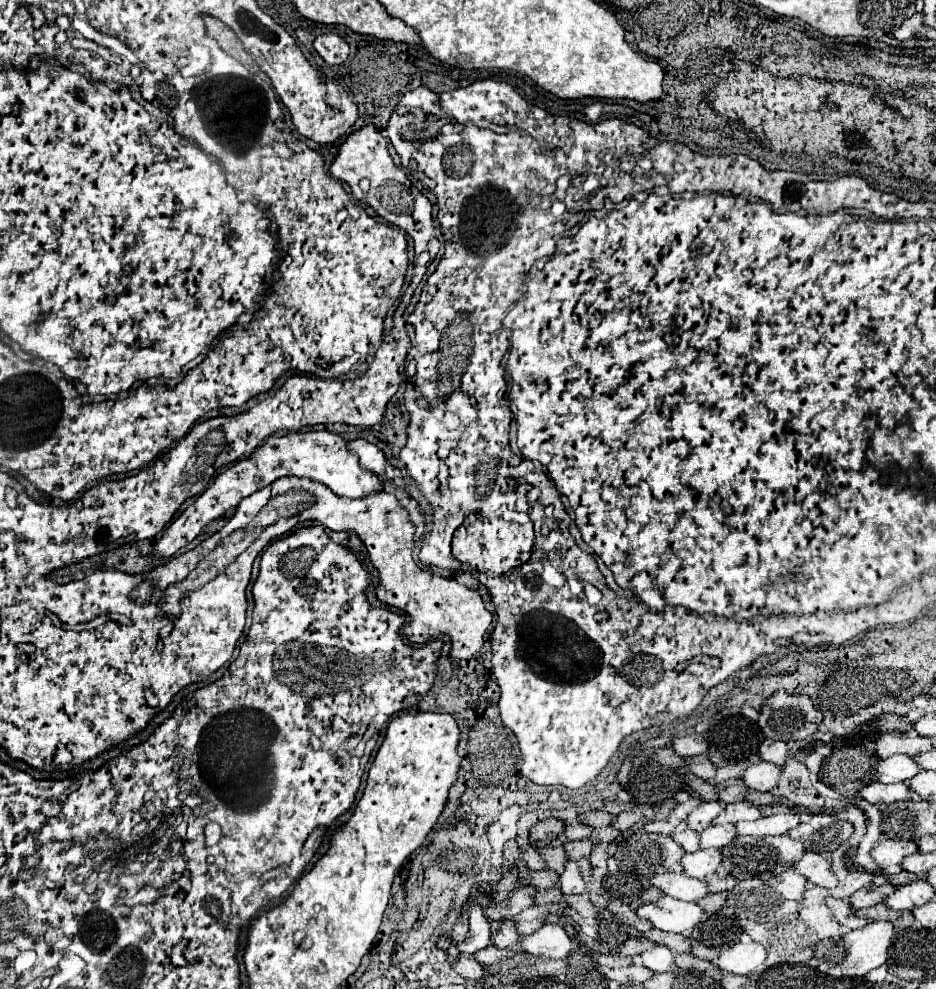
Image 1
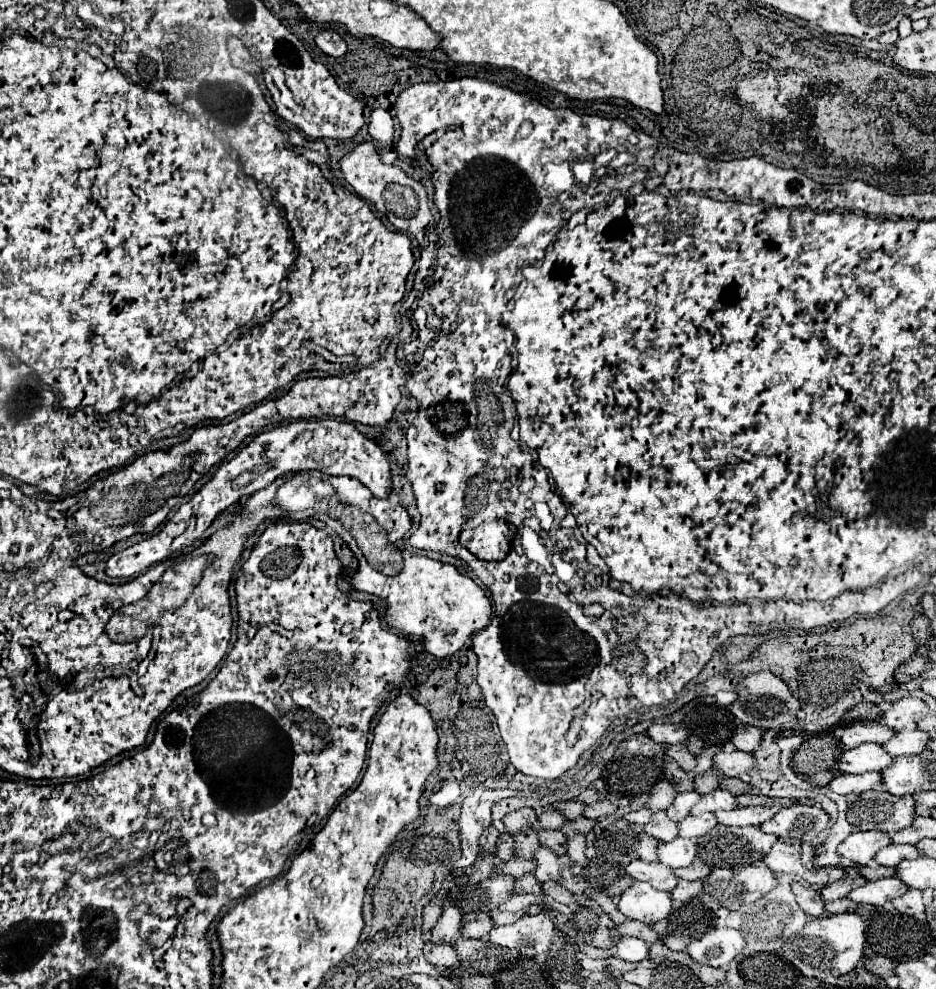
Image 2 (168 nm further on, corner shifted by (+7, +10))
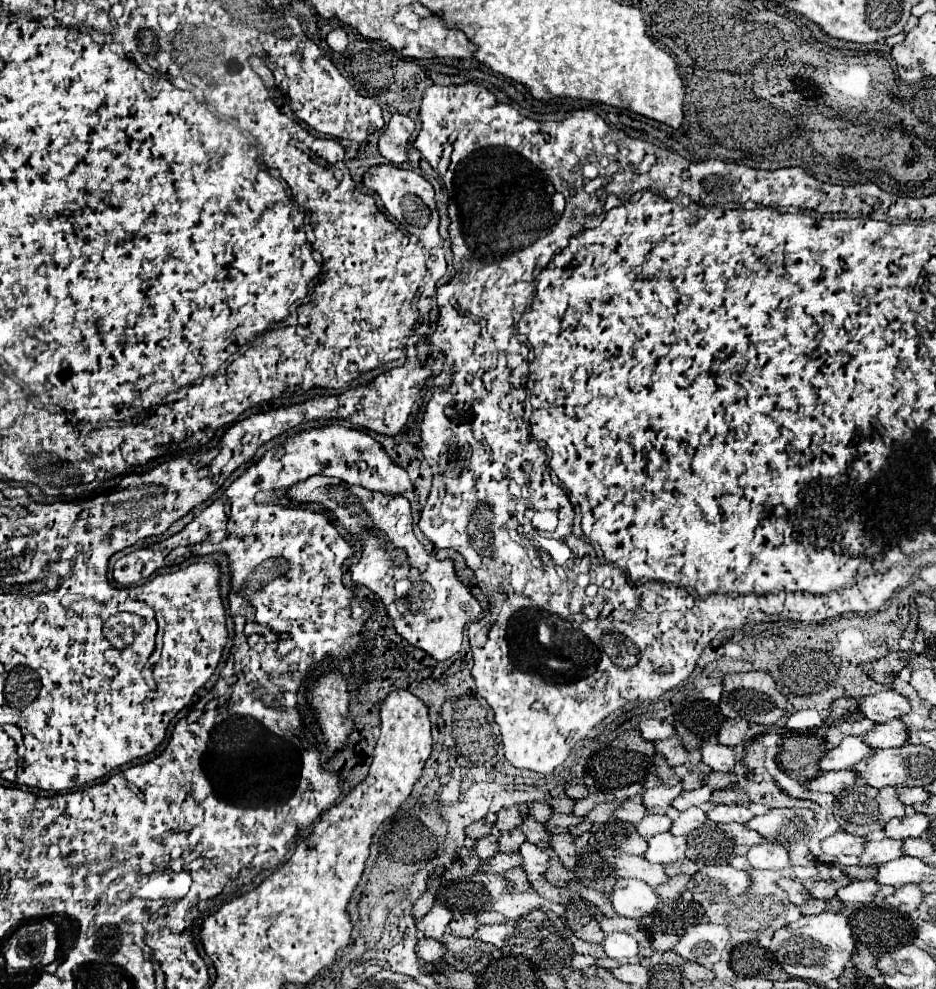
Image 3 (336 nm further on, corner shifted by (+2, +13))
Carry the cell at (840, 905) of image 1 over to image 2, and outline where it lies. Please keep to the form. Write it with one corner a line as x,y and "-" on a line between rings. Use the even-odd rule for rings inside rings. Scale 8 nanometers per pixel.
795,883
795,899
799,903
799,907
813,915
813,917
821,917
821,915
829,915
825,909
823,909
823,899
821,899
821,893
815,891
815,889
809,889
809,887
801,887
799,883

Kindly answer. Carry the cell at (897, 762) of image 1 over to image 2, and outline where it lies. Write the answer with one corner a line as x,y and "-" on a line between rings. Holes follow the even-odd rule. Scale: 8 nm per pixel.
861,743
853,749
847,749
839,755
837,767
841,773
867,773
881,771
891,765
893,757
877,743

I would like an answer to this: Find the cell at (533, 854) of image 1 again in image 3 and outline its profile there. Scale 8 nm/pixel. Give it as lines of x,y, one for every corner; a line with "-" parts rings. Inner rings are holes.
490,834
490,836
484,836
476,842
476,854
482,858
482,860
490,860
496,852
498,852
498,836
496,834

